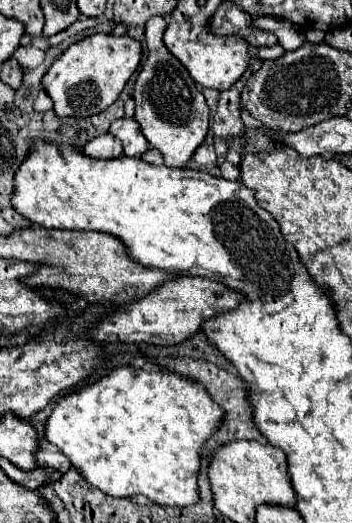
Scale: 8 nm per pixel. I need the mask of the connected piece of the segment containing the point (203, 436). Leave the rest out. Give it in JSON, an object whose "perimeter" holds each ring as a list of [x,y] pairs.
{"perimeter":[[[118,367],[98,381],[60,397],[52,417],[46,421],[46,439],[66,453],[90,485],[110,497],[144,495],[156,505],[186,507],[198,503],[202,447],[214,435],[214,429],[218,429],[218,421],[222,421],[222,409],[210,401],[210,395],[200,383],[178,373],[148,373],[132,367]]]}

